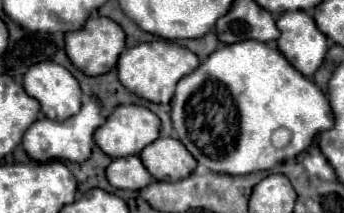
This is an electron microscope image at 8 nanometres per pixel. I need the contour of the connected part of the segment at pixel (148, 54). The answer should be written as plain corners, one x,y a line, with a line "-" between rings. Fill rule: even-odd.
153,41
153,43
139,43
131,49
125,49
125,53
121,53
119,63
117,63
117,73
119,73
119,81
135,95
153,101
153,103
169,103
173,97
173,89
177,85
177,81
189,73
193,73
193,69
197,69
199,65
199,57
195,53
191,53
189,49
171,43
171,41

